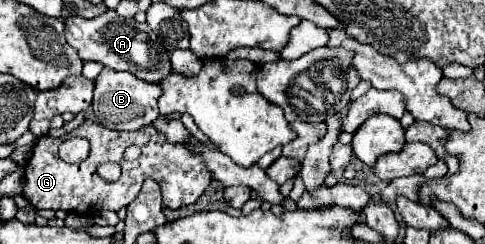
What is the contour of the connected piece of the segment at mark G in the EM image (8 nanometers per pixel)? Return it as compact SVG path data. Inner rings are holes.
M85 120L79 128L69 132L69 138L79 136L91 142L89 156L79 164L63 162L57 154L57 146L65 140L41 136L33 146L33 156L25 166L25 186L23 198L31 202L37 210L73 210L79 214L97 214L101 210L121 210L139 194L139 188L145 178L153 178L161 184L161 194L165 202L171 202L171 208L193 204L209 186L211 174L207 166L195 154L189 154L181 144L169 144L153 126L143 126L135 132L115 132L91 120ZM127 146L139 146L141 156L133 162L123 160ZM103 162L117 162L121 166L121 176L117 182L105 182L97 174L97 166Z

